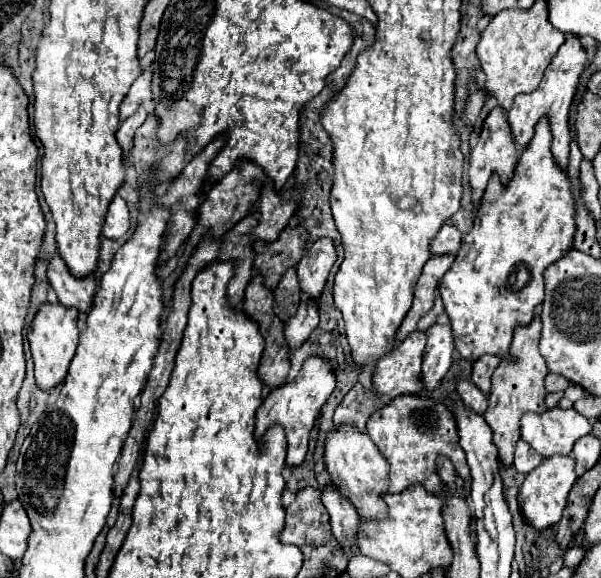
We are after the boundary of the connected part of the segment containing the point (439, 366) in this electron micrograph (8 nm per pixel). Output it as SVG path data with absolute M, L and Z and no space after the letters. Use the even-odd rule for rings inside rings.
M435 323L427 331L427 347L423 353L423 369L421 369L421 381L423 391L431 393L441 385L441 379L451 367L451 355L453 355L453 335L449 325Z

